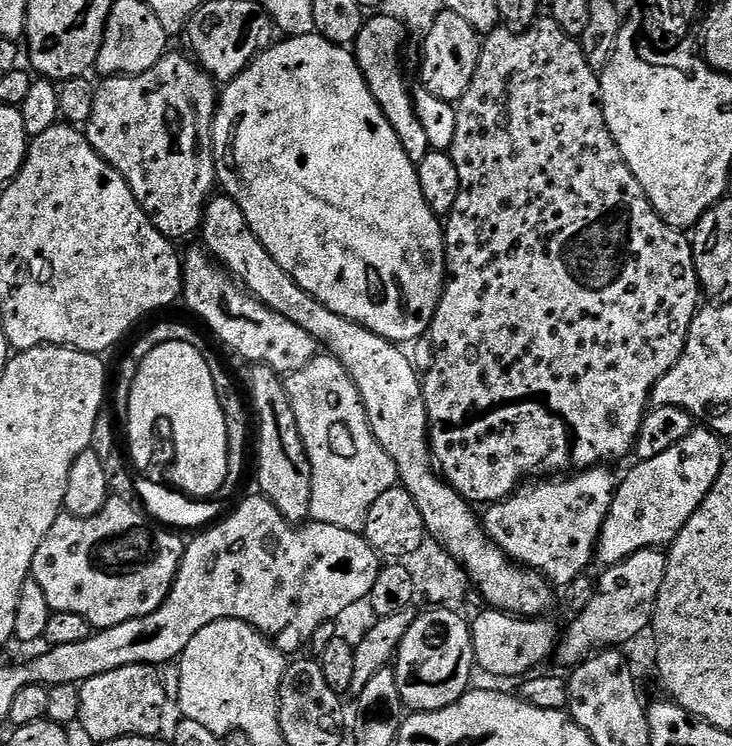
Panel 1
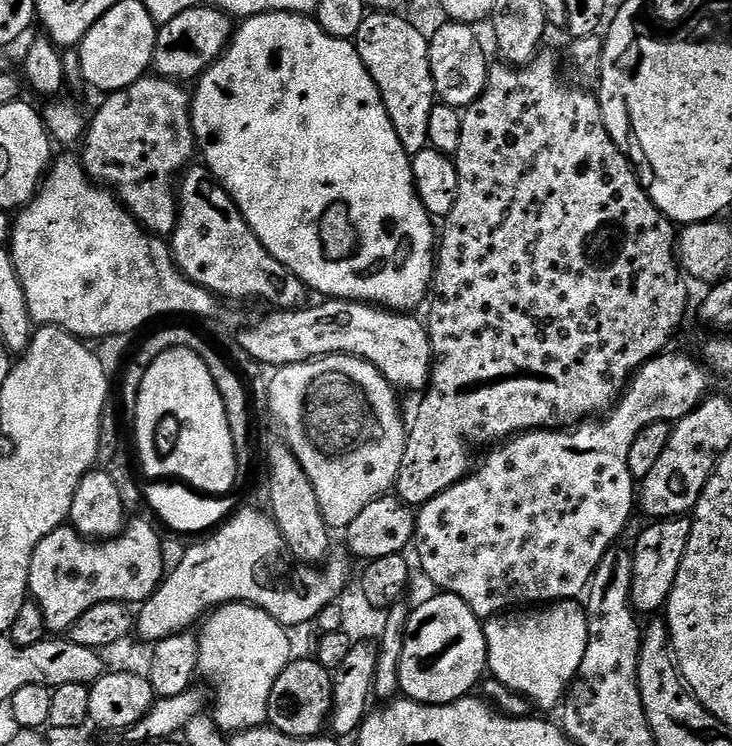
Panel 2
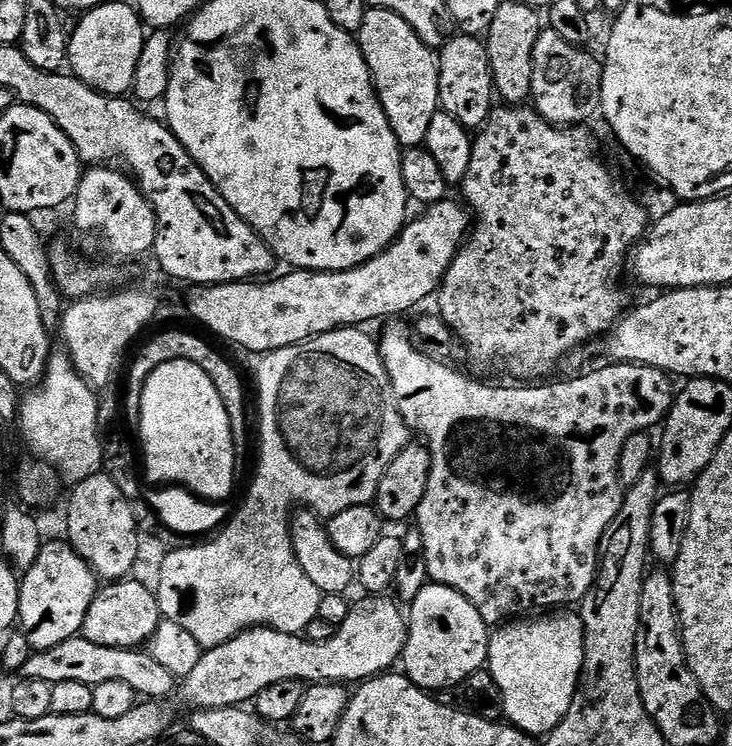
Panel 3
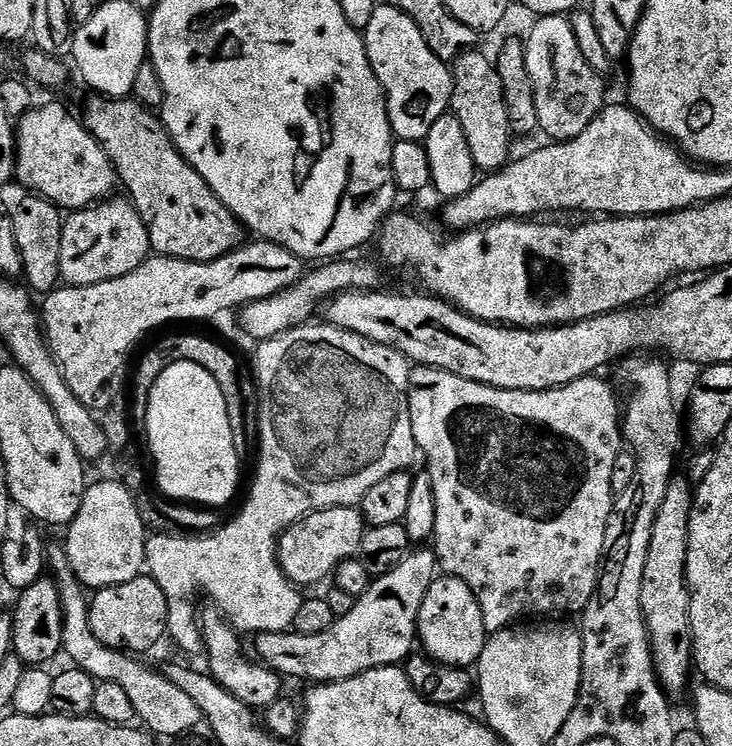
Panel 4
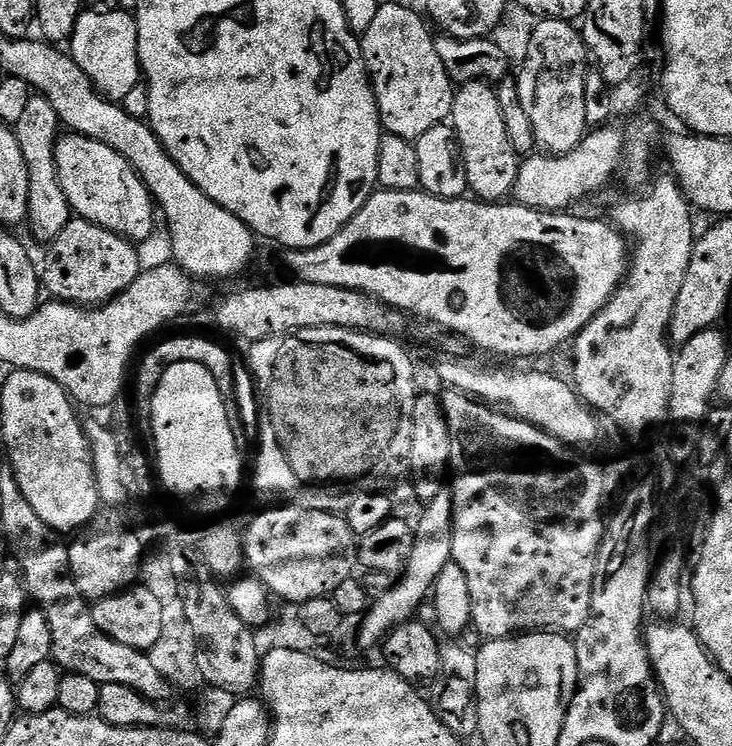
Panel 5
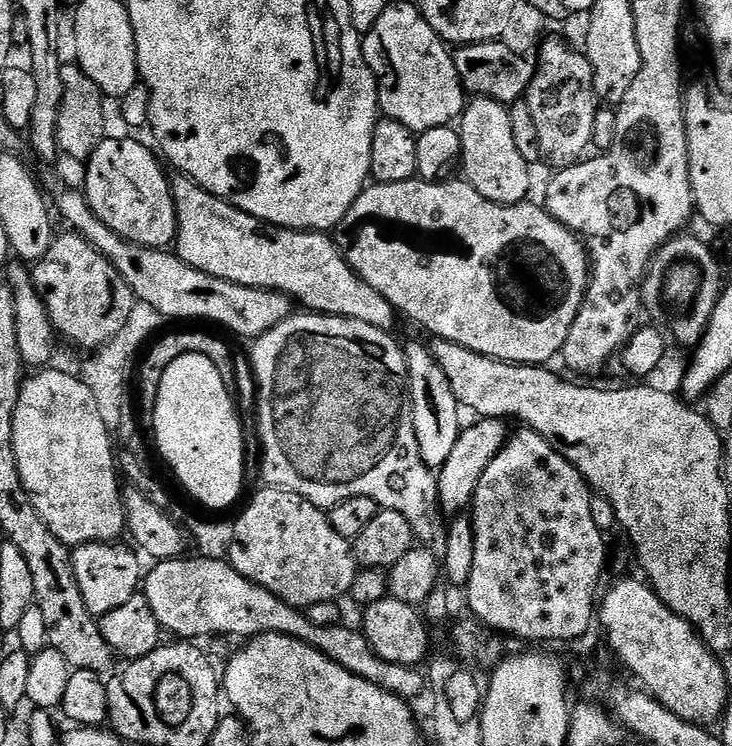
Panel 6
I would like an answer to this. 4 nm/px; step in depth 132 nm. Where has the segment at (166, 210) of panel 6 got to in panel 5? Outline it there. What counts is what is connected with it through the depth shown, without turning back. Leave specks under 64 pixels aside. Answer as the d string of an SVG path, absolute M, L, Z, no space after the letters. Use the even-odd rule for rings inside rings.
M64 134L56 142L56 166L62 194L66 194L66 202L79 219L94 222L133 242L151 238L156 220L158 224L158 209L140 175L118 150L89 136Z

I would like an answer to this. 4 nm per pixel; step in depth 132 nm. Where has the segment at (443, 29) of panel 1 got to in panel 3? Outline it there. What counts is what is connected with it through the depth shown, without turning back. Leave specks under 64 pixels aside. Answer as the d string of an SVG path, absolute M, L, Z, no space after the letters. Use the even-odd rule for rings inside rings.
M457 34L445 48L439 49L438 63L440 65L440 108L454 118L458 118L458 122L462 122L462 126L466 129L483 128L494 111L492 67L488 61L488 49L485 41L472 34Z

